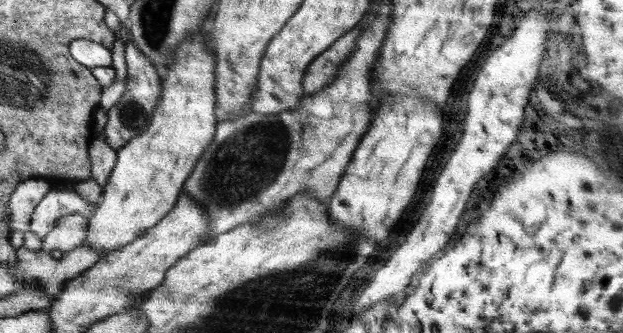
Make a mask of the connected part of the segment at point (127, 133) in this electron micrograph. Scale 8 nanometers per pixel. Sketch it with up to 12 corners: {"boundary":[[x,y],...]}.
{"boundary":[[125,44],[126,92],[110,110],[105,143],[119,151],[150,126],[161,71]]}

